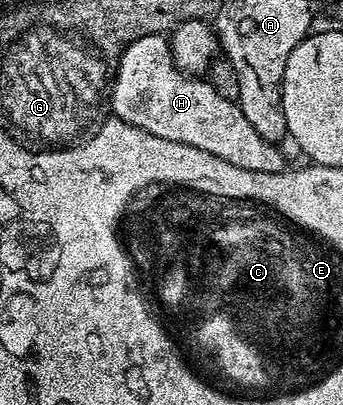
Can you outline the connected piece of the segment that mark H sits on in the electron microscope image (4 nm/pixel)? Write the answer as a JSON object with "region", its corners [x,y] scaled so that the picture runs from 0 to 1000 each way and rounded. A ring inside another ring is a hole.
{"region":[[[429,89],[379,104],[362,119],[332,168],[332,195],[321,207],[321,277],[335,294],[362,296],[370,306],[402,311],[437,331],[484,341],[496,351],[531,351],[606,380],[624,380],[682,410],[706,410],[706,420],[778,420],[793,430],[831,422],[828,385],[802,353],[784,351],[729,311],[717,281],[700,277],[697,254],[685,244],[662,247],[656,230],[633,222],[627,205],[595,200],[569,185],[536,178],[507,153],[501,111],[478,89]]]}

